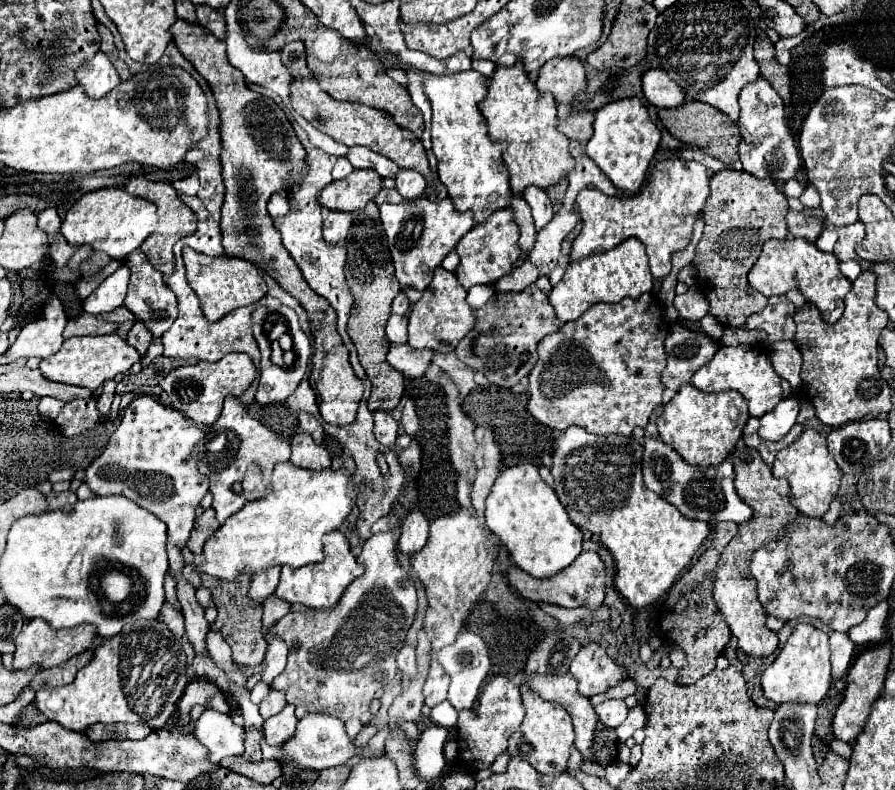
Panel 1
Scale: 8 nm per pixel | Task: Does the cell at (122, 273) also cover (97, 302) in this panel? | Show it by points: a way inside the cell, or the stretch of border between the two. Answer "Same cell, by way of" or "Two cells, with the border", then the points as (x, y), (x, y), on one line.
Same cell, by way of (106, 289)

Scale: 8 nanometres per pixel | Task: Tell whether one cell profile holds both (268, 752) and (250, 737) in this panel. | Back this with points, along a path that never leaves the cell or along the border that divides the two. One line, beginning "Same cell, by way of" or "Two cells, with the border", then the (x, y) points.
Two cells, with the border (263, 734), (262, 740), (260, 741), (260, 747), (262, 750), (262, 757), (264, 760)

